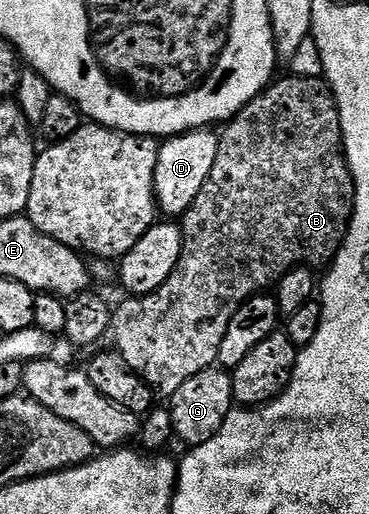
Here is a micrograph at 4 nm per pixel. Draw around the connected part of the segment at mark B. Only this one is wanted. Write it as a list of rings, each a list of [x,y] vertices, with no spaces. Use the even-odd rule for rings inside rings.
[[[294,77],[274,80],[265,92],[260,93],[250,105],[246,105],[232,121],[224,126],[225,133],[220,134],[219,155],[215,155],[215,167],[211,167],[211,175],[207,183],[203,183],[203,191],[195,195],[195,203],[185,212],[183,218],[183,240],[181,242],[181,258],[177,269],[161,284],[154,293],[145,293],[141,297],[130,296],[121,306],[113,309],[113,318],[109,324],[107,341],[112,348],[141,376],[153,389],[154,394],[172,399],[175,391],[191,379],[191,375],[199,375],[199,371],[212,369],[218,364],[219,343],[223,343],[223,335],[227,335],[227,327],[239,311],[239,307],[250,297],[264,294],[272,290],[277,282],[283,279],[294,267],[304,263],[309,267],[328,266],[341,250],[345,242],[345,233],[349,229],[349,220],[353,218],[353,176],[345,163],[345,147],[341,143],[341,120],[337,110],[337,100],[333,91],[321,77]]]

